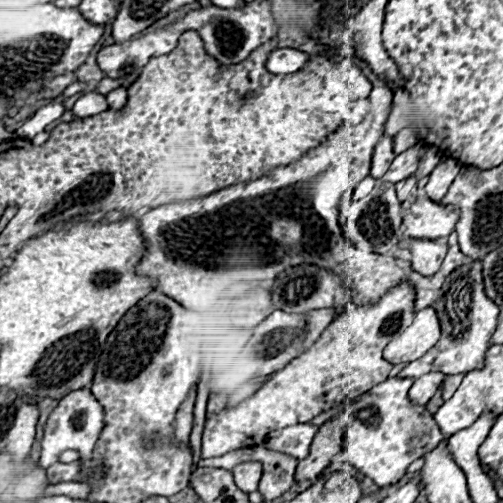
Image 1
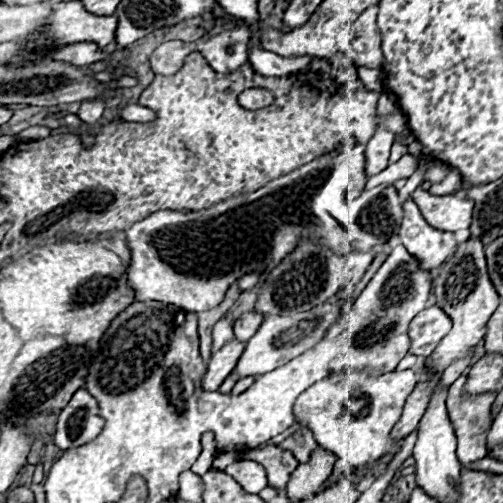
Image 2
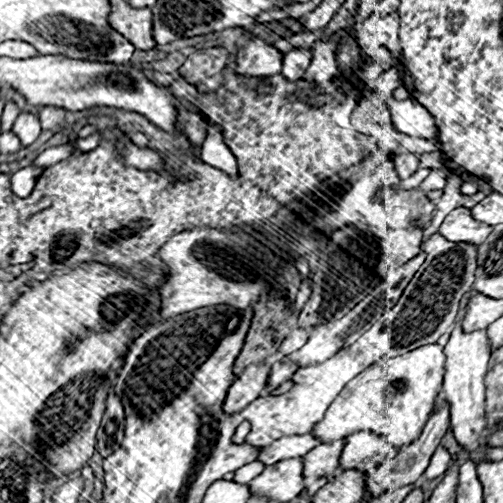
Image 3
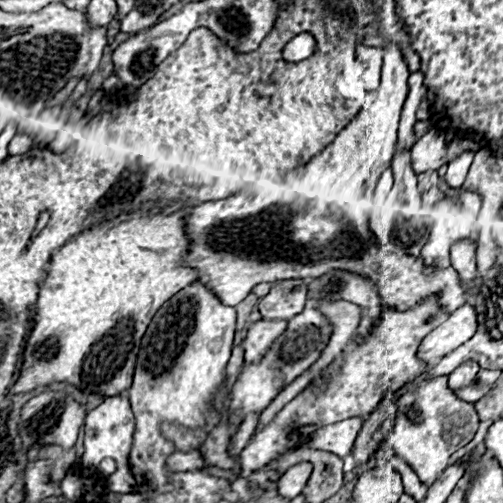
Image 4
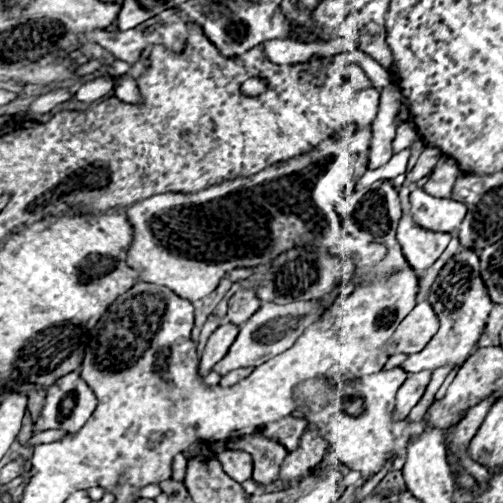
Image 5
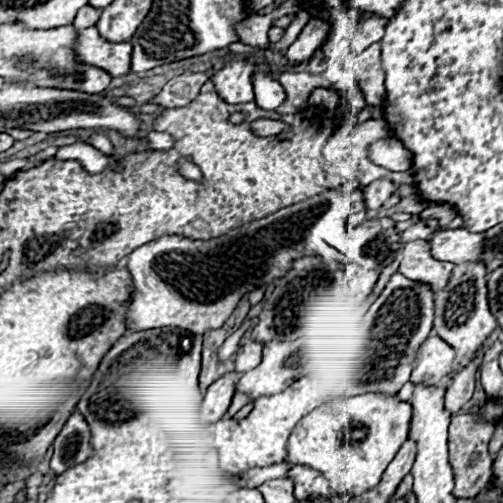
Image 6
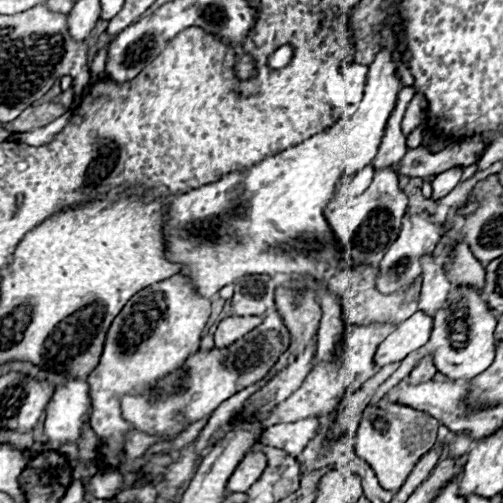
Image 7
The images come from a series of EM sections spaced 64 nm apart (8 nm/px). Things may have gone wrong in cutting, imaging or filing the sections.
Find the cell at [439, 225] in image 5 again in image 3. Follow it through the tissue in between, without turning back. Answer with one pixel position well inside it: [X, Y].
[495, 210]

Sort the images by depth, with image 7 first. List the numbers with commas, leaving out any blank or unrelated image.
7, 4, 1, 5, 2, 6, 3

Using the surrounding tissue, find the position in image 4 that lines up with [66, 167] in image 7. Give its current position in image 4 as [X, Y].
[92, 174]

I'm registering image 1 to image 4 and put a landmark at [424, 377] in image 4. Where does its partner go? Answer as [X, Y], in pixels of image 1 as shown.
[385, 383]

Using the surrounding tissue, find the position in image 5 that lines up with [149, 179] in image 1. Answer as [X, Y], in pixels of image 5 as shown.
[148, 164]

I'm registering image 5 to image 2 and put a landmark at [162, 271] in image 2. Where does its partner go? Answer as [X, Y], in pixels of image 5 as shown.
[158, 257]

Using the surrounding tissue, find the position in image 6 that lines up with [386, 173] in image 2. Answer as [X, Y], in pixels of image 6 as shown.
[389, 209]

